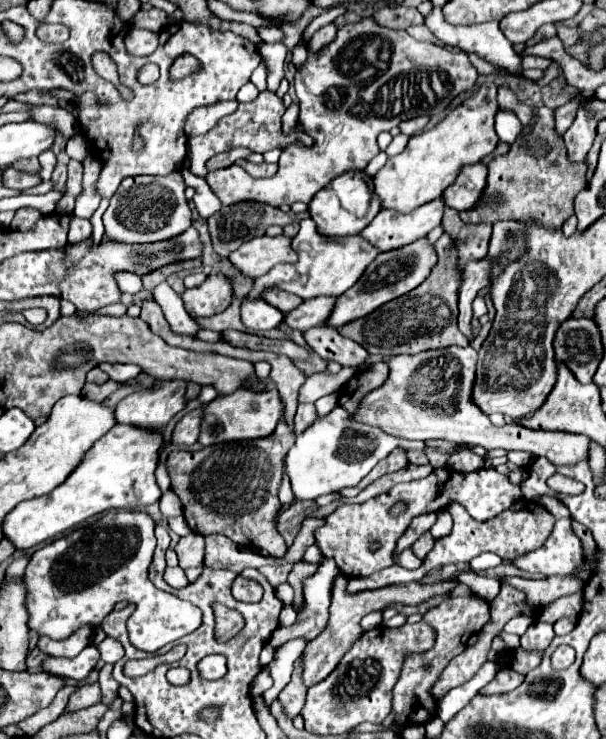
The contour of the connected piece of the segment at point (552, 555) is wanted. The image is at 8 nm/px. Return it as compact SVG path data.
M560 519L550 535L550 539L536 551L528 555L520 555L512 563L528 573L540 573L544 577L550 575L574 575L574 571L582 565L582 543L574 535L570 521Z

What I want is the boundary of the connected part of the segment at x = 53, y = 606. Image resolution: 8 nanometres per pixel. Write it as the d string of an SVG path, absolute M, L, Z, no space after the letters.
M108 511L96 523L70 531L60 539L36 549L24 573L28 585L26 607L30 611L30 629L50 639L66 639L86 623L100 625L102 619L114 609L118 601L136 605L127 623L130 642L146 653L156 653L164 645L178 641L180 637L196 631L202 623L202 611L188 601L182 601L166 591L156 589L148 579L148 565L156 547L154 521L144 511Z

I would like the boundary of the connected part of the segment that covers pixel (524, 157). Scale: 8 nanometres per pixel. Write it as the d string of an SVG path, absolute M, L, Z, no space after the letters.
M534 109L534 117L536 117L536 123L532 123L530 127L526 127L522 131L518 141L510 147L510 153L504 157L496 157L488 163L488 185L486 185L486 191L484 191L478 207L474 211L460 213L460 217L466 223L530 219L530 215L534 215L534 219L538 219L538 223L550 223L552 227L560 227L574 213L572 211L574 197L578 191L582 191L586 187L586 163L570 163L566 159L566 147L564 147L562 135L558 135L558 131L554 127L554 109L550 109L548 115L544 115L544 111L542 111L542 117L540 117L538 109Z

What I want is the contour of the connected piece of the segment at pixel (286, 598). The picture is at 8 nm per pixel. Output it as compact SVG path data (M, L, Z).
M282 583L282 585L276 587L276 595L278 595L278 599L280 599L284 605L292 605L294 589L292 589L288 583Z

